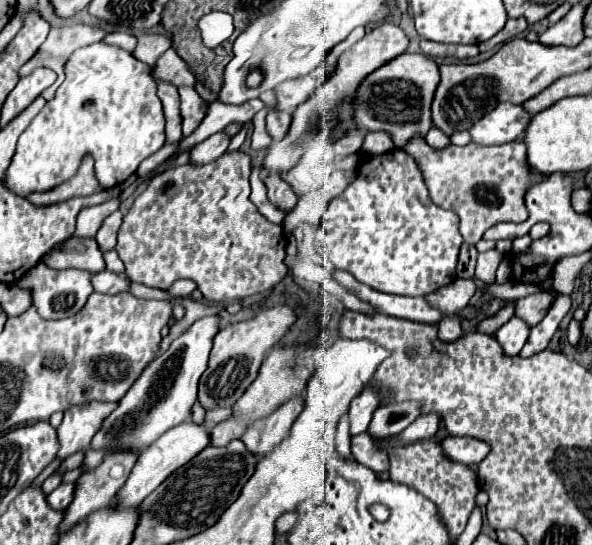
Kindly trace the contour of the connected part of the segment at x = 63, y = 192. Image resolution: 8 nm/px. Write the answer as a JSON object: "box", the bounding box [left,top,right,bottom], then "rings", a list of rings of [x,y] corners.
{"box":[26,157,102,205],"rings":[[[82,157],[82,165],[78,167],[76,175],[70,177],[70,181],[64,181],[62,185],[54,187],[46,193],[32,193],[26,197],[34,205],[52,205],[58,201],[66,201],[70,197],[84,197],[102,191],[96,177],[94,177],[94,161],[92,157]]]}

